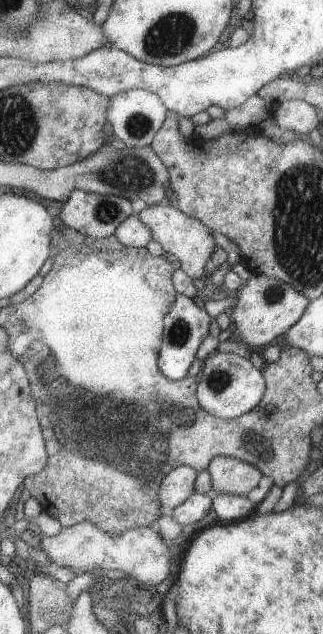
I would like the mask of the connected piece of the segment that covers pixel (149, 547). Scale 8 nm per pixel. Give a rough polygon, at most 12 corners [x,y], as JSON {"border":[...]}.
{"border":[[89,520],[42,536],[52,566],[168,576],[169,542],[149,526],[112,537]]}

